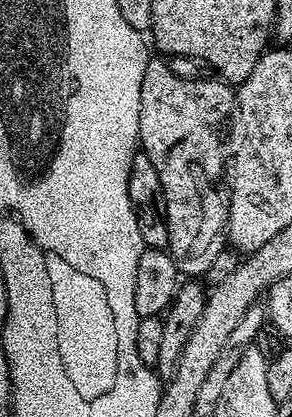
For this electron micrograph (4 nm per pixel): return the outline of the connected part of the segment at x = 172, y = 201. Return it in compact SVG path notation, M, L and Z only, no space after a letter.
M160 57L149 58L146 65L146 77L142 77L142 97L140 98L140 142L143 154L150 157L154 169L158 169L158 177L162 180L162 193L166 197L166 221L168 222L168 246L166 248L171 255L174 265L184 277L207 276L210 264L214 257L226 249L226 232L228 230L228 185L226 182L226 151L220 148L220 126L228 119L228 114L233 114L236 107L236 97L233 88L219 78L212 79L183 79L178 72L172 71L171 62Z

